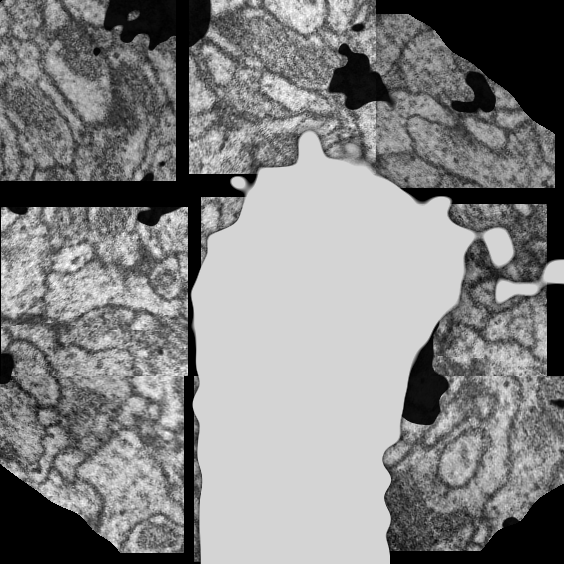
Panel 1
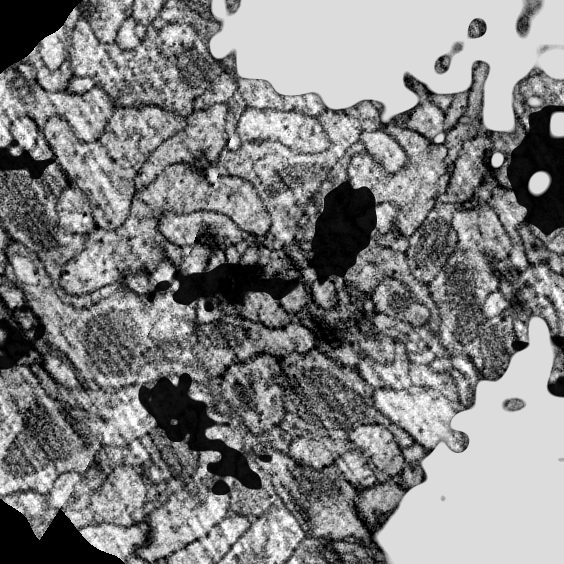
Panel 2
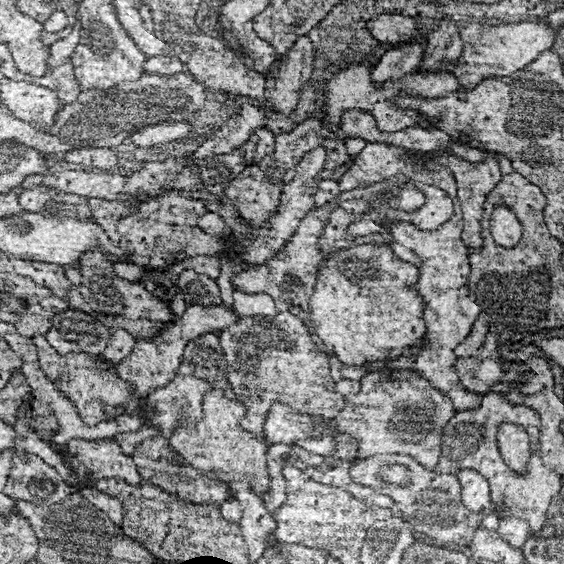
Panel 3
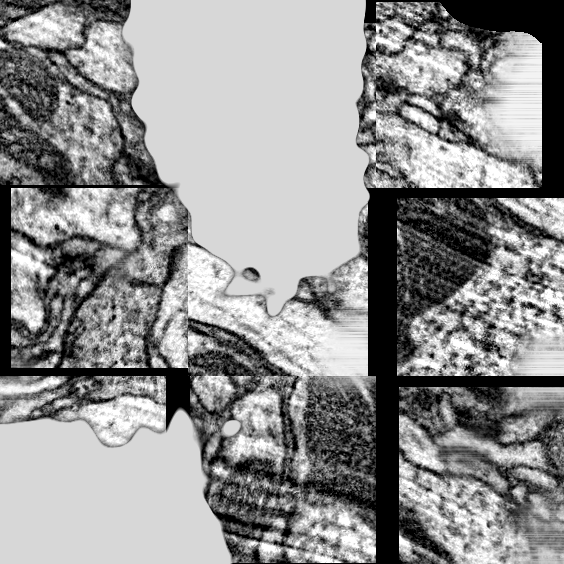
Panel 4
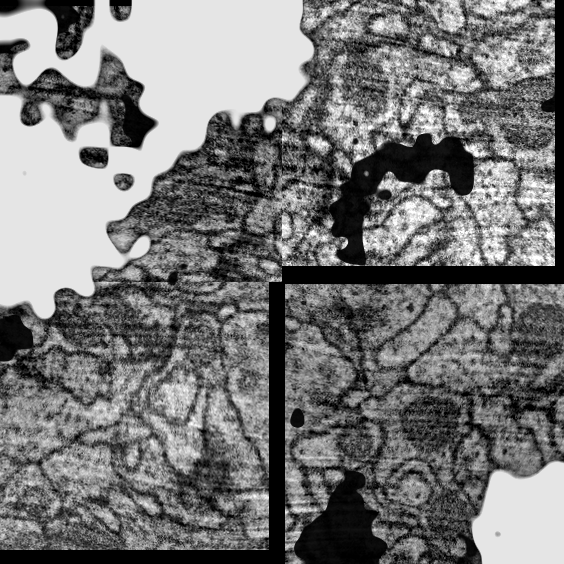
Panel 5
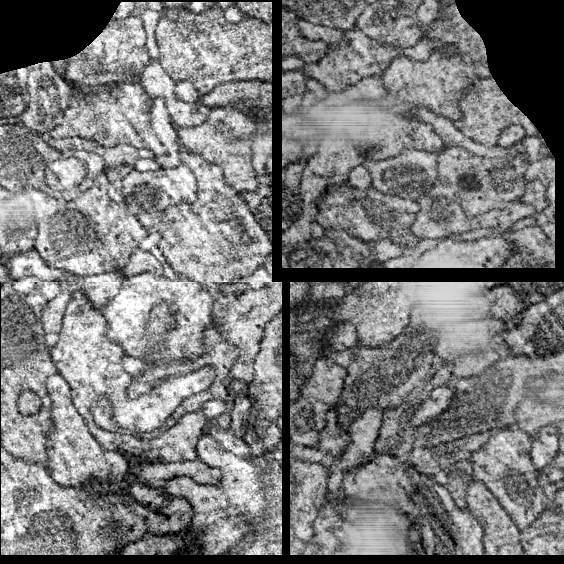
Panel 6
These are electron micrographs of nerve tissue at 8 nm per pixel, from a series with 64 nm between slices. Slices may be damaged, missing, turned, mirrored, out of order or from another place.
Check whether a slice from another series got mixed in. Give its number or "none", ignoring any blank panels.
4

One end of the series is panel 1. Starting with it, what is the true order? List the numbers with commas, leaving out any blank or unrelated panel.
1, 3, 6, 5, 2

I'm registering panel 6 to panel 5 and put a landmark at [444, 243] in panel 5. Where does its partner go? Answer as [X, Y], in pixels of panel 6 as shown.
[109, 389]

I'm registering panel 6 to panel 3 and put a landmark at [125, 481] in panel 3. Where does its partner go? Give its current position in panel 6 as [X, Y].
[304, 60]

